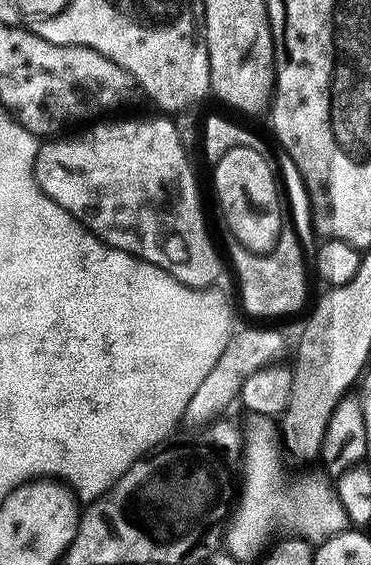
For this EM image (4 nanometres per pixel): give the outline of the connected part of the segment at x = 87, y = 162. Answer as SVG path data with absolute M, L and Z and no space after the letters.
M158 116L162 117L150 117L147 121L110 121L107 125L94 123L86 127L91 129L75 137L62 135L57 139L43 140L34 160L34 177L43 193L60 203L64 211L71 213L111 250L131 253L141 261L160 267L179 285L210 289L217 286L214 284L222 273L224 257L220 249L218 254L210 238L210 229L202 214L202 201L198 198L198 185L194 182L194 169L186 158L182 137L177 127L166 118L169 116Z

